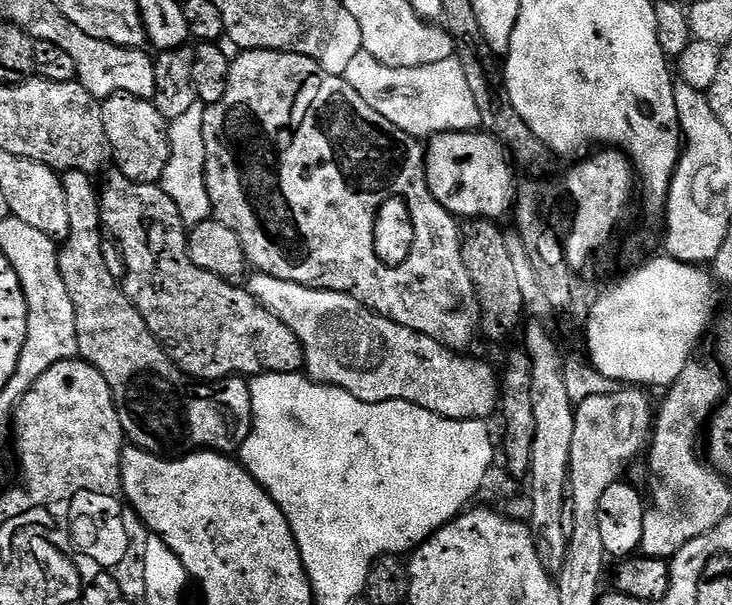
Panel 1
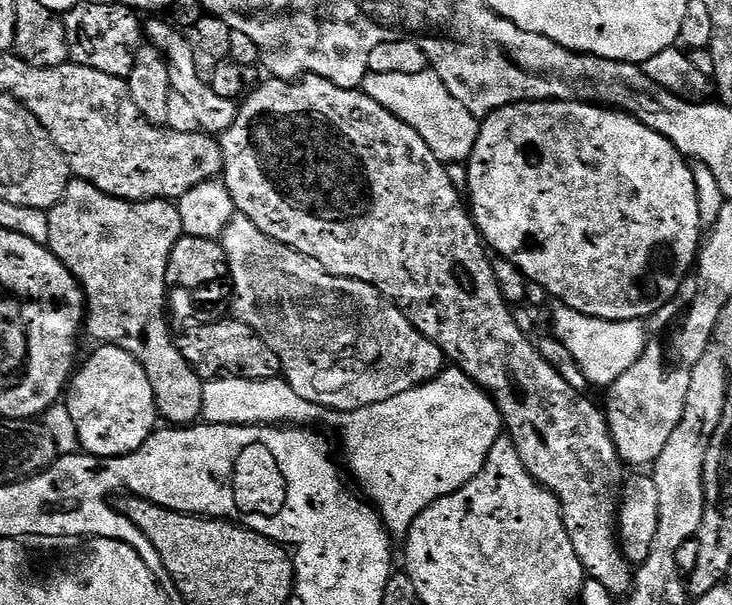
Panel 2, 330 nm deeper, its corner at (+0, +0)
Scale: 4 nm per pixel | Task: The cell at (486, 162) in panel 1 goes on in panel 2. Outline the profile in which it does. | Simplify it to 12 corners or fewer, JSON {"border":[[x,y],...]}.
{"border":[[579,100],[480,120],[485,245],[644,322],[696,267],[691,163]]}

